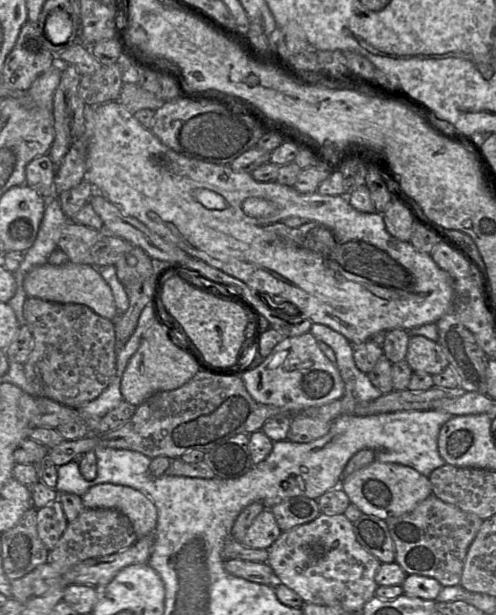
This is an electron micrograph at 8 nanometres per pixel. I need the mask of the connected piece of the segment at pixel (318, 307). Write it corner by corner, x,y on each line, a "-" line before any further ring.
110,101
106,103
102,103
96,106
87,106
86,108
86,116
85,116
85,133
86,133
86,140
88,145
88,152
87,152
87,171
86,171
86,179
90,181
90,183
94,186
96,192
102,194
109,202
116,205
124,214
135,217
143,224
145,224
152,232
156,233
163,239
171,242
172,244
176,245
177,247
181,248
187,254
197,259
204,261
205,263
235,277
236,279
243,281
246,283
252,290
257,291
259,293
270,294
273,295
276,301
283,303
283,306
286,306
294,311
299,312
302,315
294,315
295,317
301,318
308,318
312,323
318,323
328,326
329,328
335,330
336,332
345,336
353,345
357,345
363,343
367,340
370,340
374,334
380,331
390,331
395,329
401,330
410,330
425,324
436,323
442,316
450,312
451,310
451,303
454,297
454,281
452,277
445,272
444,270
440,269
433,259
431,258
430,254
421,253
419,252
410,242
403,242
395,237
391,236
384,223
384,219
382,214
377,212
374,213
363,213
355,210
349,203
349,196
350,195
340,195
340,196
329,196
329,195
321,195
319,193
314,192
310,194
303,194
296,191
293,187
281,185
276,181
271,182
257,182
249,173
244,172
236,172
231,169
229,165
217,165
211,164
191,158
187,158
182,156
169,147
165,146
152,132
151,130
145,128
132,114
129,112
121,103
118,101

